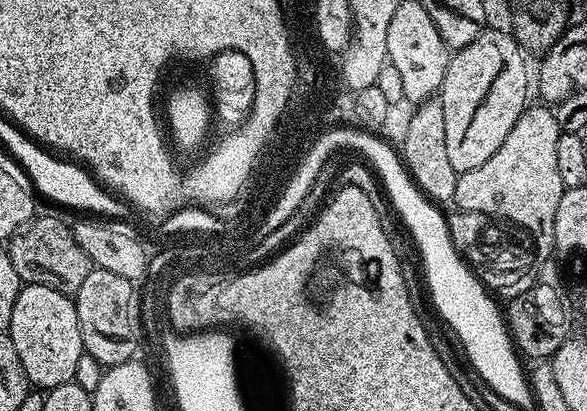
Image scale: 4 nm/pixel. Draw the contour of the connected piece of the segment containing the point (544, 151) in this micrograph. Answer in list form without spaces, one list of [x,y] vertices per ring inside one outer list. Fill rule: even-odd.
[[[527,106],[520,121],[512,125],[512,133],[508,133],[504,145],[500,145],[500,149],[496,149],[496,153],[492,153],[492,157],[488,157],[488,161],[480,165],[480,169],[459,174],[453,206],[458,211],[463,211],[465,207],[478,207],[478,211],[498,211],[498,215],[510,215],[510,219],[518,219],[518,223],[526,223],[526,227],[530,227],[530,231],[538,235],[538,247],[542,247],[542,252],[553,256],[555,254],[556,209],[560,206],[560,197],[564,190],[556,166],[556,141],[560,128],[549,106],[537,106]]]

